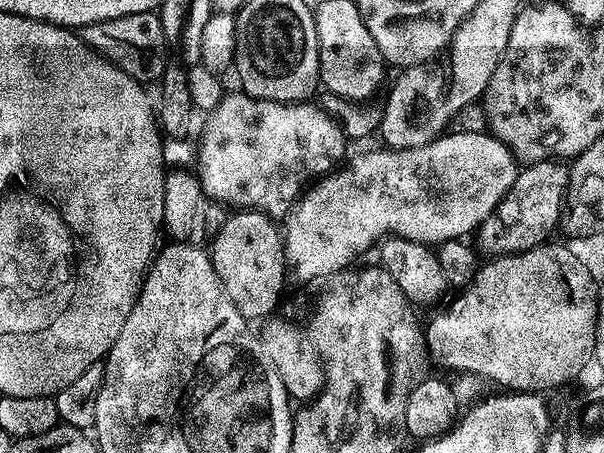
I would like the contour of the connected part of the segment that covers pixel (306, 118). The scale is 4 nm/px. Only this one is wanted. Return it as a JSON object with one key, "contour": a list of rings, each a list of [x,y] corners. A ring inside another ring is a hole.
{"contour":[[[241,91],[227,92],[218,105],[205,114],[202,138],[196,141],[196,176],[203,194],[234,211],[257,211],[274,219],[285,218],[304,187],[319,175],[330,173],[347,156],[348,137],[341,124],[321,104],[310,104],[306,101],[265,101]]]}

